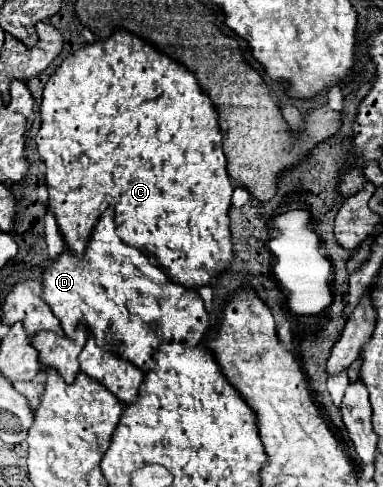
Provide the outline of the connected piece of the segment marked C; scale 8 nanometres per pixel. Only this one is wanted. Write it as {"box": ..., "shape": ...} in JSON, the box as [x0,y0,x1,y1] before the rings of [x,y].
{"box":[36,29,234,289],"shape":[[[114,29],[110,37],[80,47],[56,67],[44,85],[40,115],[42,125],[36,145],[46,163],[48,207],[56,215],[66,247],[82,255],[94,223],[114,203],[114,221],[120,239],[140,249],[174,283],[198,289],[230,265],[228,211],[234,187],[222,153],[218,111],[202,95],[198,79],[186,67],[174,63],[174,59],[138,35]]]}

